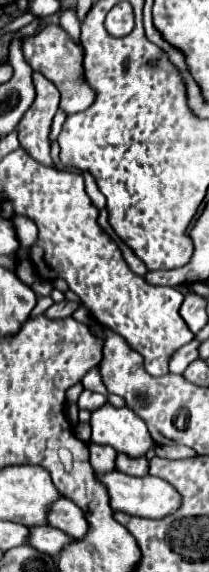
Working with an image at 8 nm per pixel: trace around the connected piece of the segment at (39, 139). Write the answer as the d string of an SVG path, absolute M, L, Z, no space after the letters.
M41 72L33 74L33 82L37 96L19 122L19 142L39 164L55 168L49 156L49 132L53 116L59 108L59 90Z

